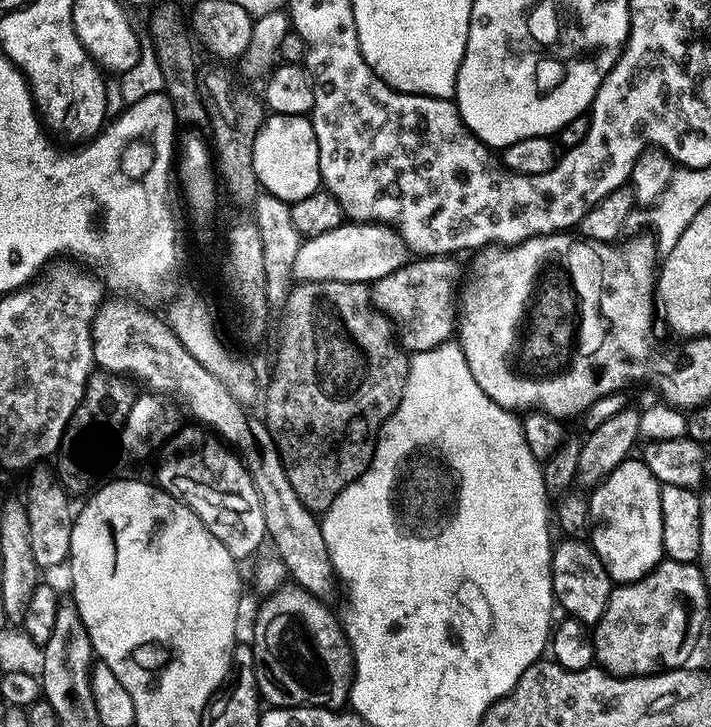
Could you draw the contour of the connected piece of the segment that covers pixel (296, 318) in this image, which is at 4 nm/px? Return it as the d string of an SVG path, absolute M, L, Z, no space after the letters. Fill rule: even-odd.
M333 280L310 282L309 284L300 282L289 291L280 313L282 313L280 316L280 345L276 348L276 365L272 368L272 381L266 384L267 391L268 388L272 391L272 420L270 419L272 437L276 443L278 454L282 458L286 478L290 478L290 486L294 486L294 494L298 494L298 498L302 498L302 502L312 513L322 514L332 505L334 498L338 498L338 494L342 494L342 490L346 486L350 486L350 482L358 479L370 466L372 455L376 449L375 439L380 431L380 425L388 419L388 415L395 410L402 398L402 390L406 386L408 377L410 356L400 347L395 335L386 336L386 334L394 334L393 325L383 312L376 311L370 299L370 288L367 284L334 282Z

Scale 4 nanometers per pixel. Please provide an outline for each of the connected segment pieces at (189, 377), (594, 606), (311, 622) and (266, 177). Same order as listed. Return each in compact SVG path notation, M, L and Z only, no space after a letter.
M105 299L92 319L92 358L97 369L145 380L152 390L181 392L188 399L192 412L201 425L212 429L230 445L244 461L245 468L258 466L260 451L250 438L250 416L244 408L228 394L225 386L199 364L190 351L182 346L174 330L163 315L155 316L148 308L132 300Z
M564 538L552 549L552 594L557 605L565 608L571 619L585 626L595 626L610 602L614 581L602 566L602 558L592 549L588 540Z
M295 582L285 583L275 592L263 597L252 628L252 667L256 669L256 685L261 697L274 708L331 708L340 710L349 703L352 680L356 677L356 658L348 634L341 621L324 605L325 601L312 596Z
M269 115L254 138L254 174L258 178L261 189L274 198L282 199L288 205L302 198L310 198L310 194L321 191L320 167L318 166L318 138L314 138L314 126L308 116Z

